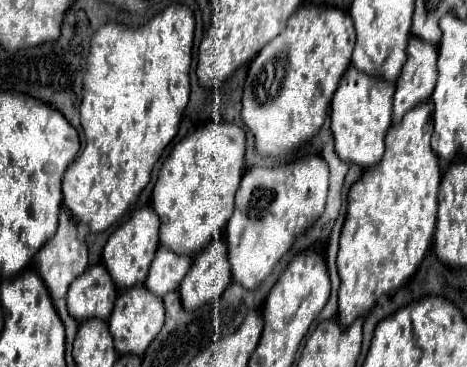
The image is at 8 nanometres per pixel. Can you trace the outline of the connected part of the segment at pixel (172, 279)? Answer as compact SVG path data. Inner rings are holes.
M159 247L157 259L153 259L153 267L149 269L145 287L149 287L149 291L153 291L155 295L163 297L165 293L175 291L179 287L189 267L191 267L189 255L179 255L171 249Z

